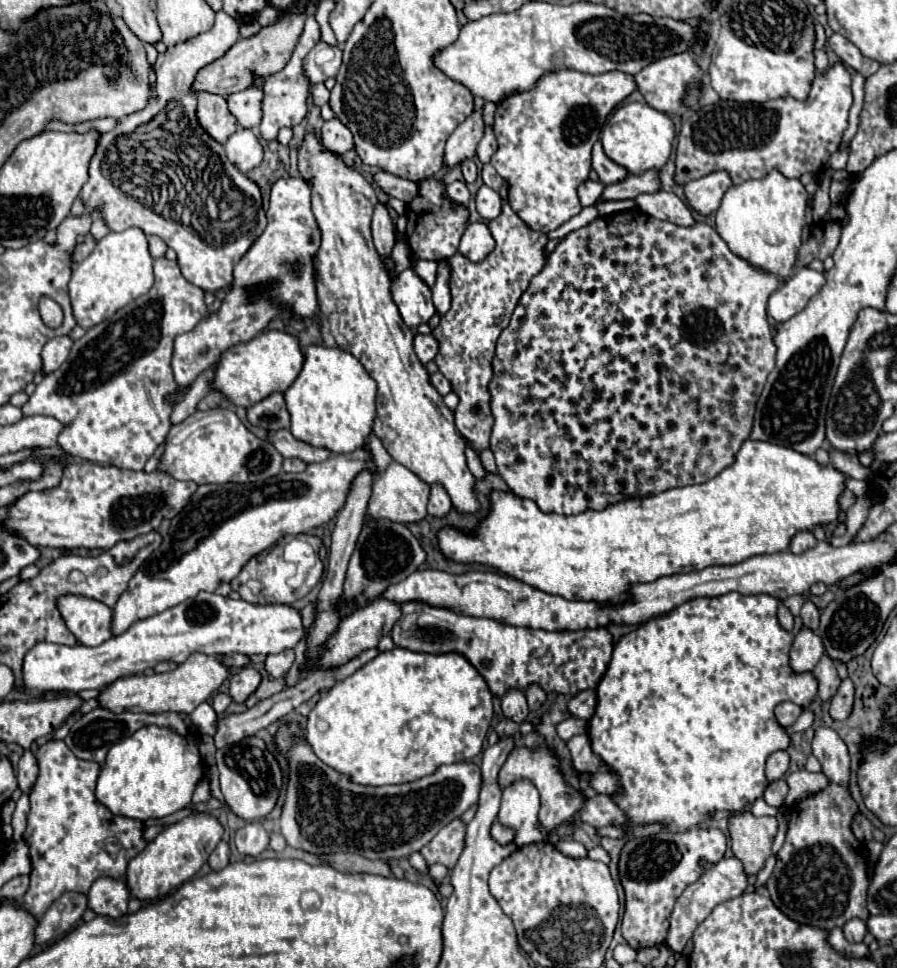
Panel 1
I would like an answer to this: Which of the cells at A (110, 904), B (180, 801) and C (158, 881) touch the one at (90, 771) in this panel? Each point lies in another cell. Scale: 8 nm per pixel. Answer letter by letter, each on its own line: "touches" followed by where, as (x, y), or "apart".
A: touches (103, 876)
B: touches (107, 806)
C: touches (132, 858)

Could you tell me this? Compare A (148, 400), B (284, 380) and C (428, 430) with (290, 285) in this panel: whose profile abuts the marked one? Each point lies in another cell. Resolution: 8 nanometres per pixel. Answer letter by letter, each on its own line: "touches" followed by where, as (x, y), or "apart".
A: touches (171, 357)
B: touches (237, 344)
C: touches (314, 217)

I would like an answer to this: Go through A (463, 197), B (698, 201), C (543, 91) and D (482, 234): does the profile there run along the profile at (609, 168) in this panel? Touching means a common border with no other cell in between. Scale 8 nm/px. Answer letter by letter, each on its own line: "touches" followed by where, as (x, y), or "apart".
A: apart
B: apart
C: touches (591, 151)
D: apart

